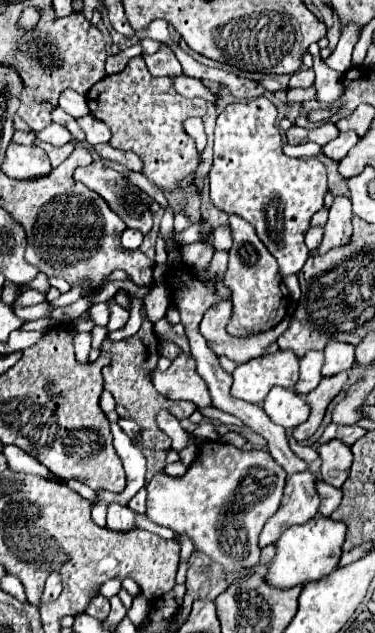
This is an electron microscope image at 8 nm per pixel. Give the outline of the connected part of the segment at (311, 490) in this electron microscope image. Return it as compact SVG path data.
M310 470L292 474L286 482L286 490L282 496L282 504L278 512L266 522L260 534L260 546L274 544L282 532L294 524L304 524L306 520L318 514L318 476Z

